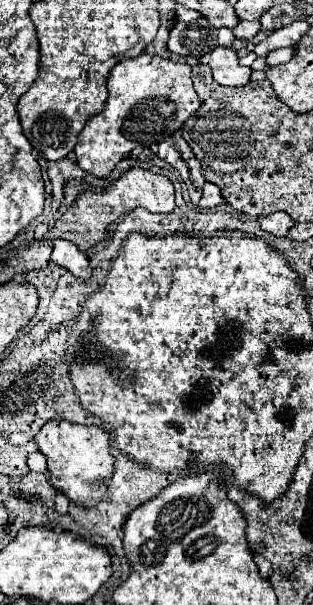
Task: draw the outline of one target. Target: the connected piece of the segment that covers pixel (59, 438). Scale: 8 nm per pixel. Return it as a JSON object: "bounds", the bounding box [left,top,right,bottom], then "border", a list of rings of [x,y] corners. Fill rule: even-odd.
{"bounds":[36,420,114,508],"border":[[[52,420],[36,434],[38,450],[48,460],[48,472],[52,486],[68,496],[74,504],[94,508],[108,488],[108,480],[114,470],[114,456],[110,454],[110,436],[102,428],[80,426],[68,420]]]}

